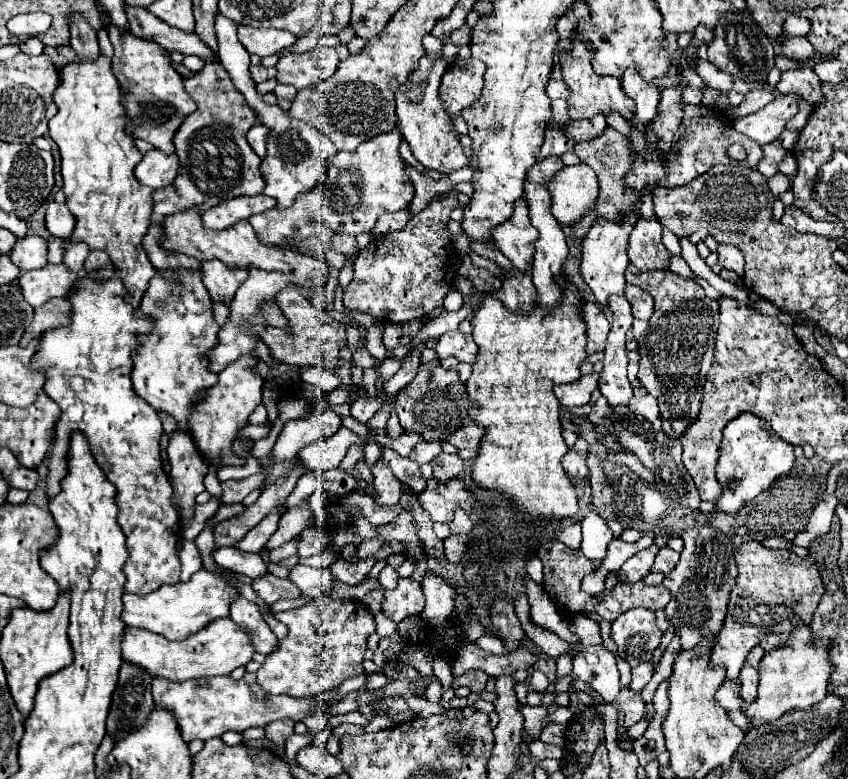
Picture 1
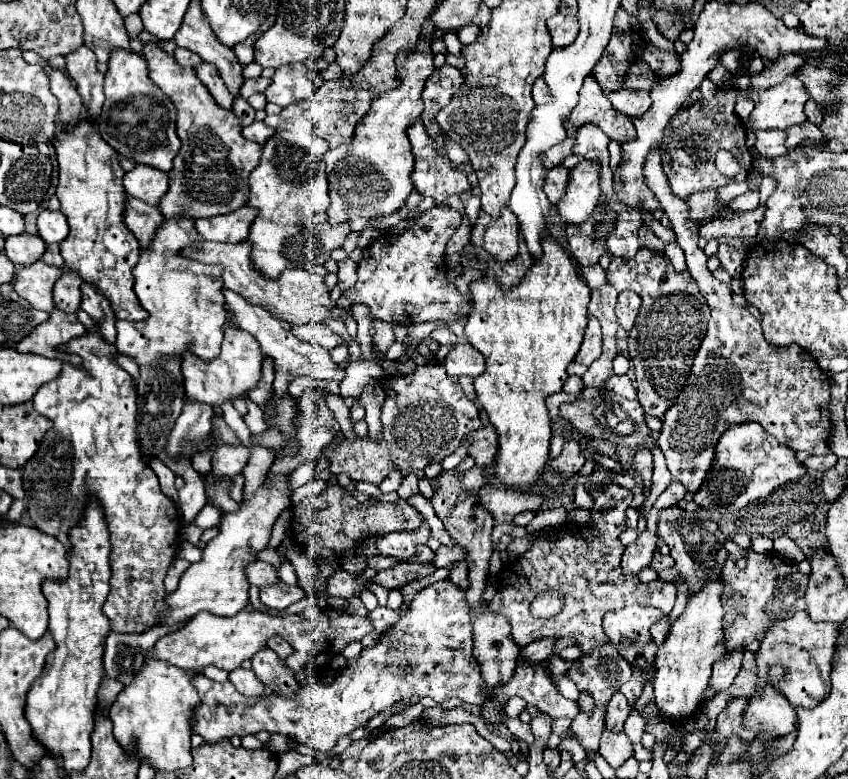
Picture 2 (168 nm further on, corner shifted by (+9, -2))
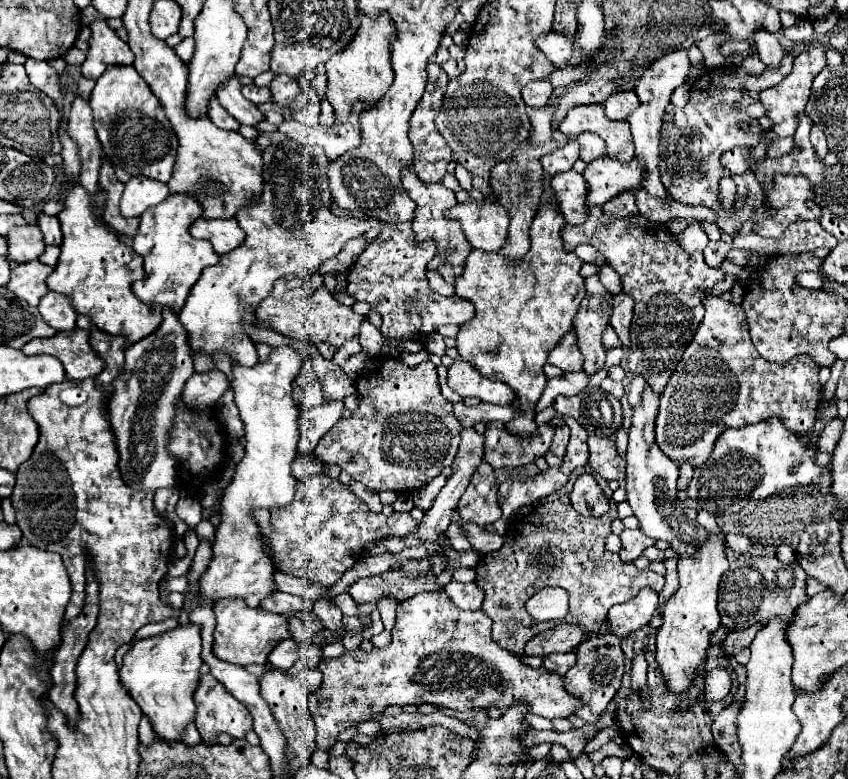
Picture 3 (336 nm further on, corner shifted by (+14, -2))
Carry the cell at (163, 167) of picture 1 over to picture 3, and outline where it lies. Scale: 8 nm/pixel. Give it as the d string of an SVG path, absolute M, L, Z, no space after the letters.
M132 177L124 183L124 195L120 199L120 215L122 217L140 217L148 207L164 201L170 195L168 185L160 181L152 181L148 177Z

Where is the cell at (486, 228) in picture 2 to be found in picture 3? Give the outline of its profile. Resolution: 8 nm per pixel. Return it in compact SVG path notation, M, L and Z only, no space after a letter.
M470 199L454 205L444 215L460 221L462 231L474 249L498 251L506 241L510 217L506 209L494 201Z

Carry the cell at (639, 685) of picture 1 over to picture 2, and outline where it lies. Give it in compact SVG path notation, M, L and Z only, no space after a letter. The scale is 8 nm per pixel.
M613 697L607 705L607 729L621 731L629 715L629 703L625 697Z

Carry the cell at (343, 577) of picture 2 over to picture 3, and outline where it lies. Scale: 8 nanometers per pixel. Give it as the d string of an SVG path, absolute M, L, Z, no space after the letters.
M410 559L402 563L402 569L386 571L374 577L358 579L350 589L350 597L356 603L378 603L382 597L390 597L406 601L422 591L442 591L444 587L438 585L438 575L432 571L428 559Z

